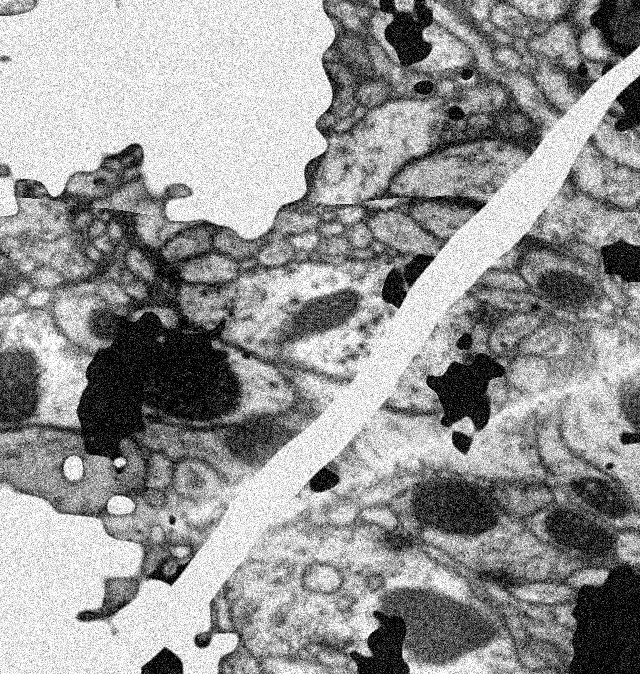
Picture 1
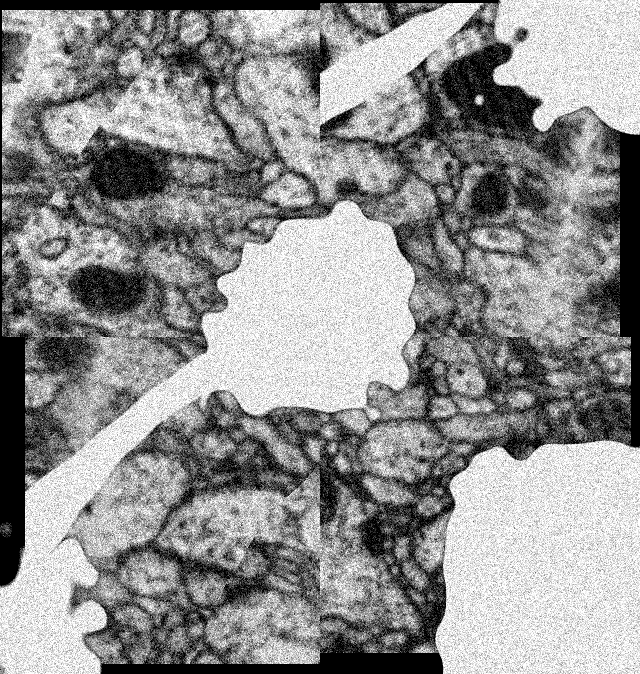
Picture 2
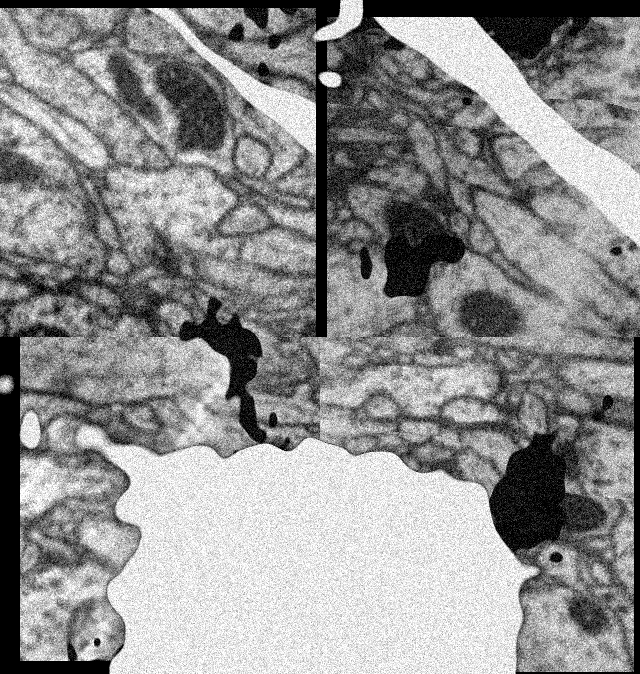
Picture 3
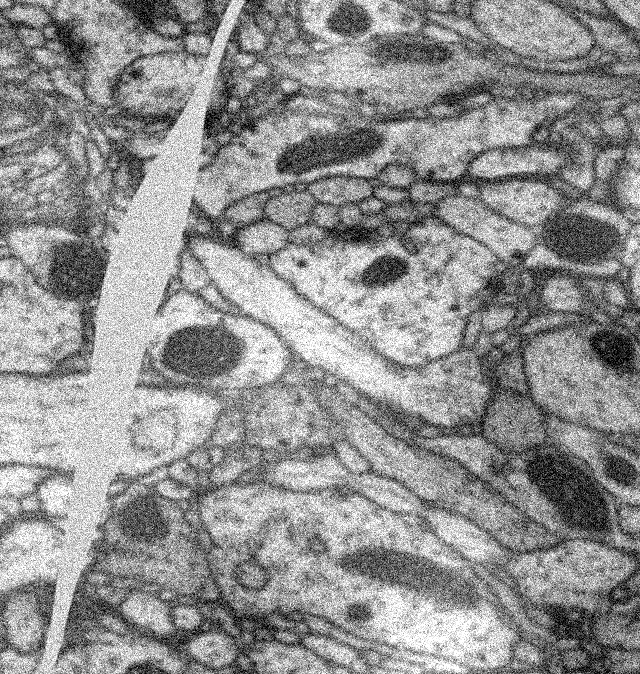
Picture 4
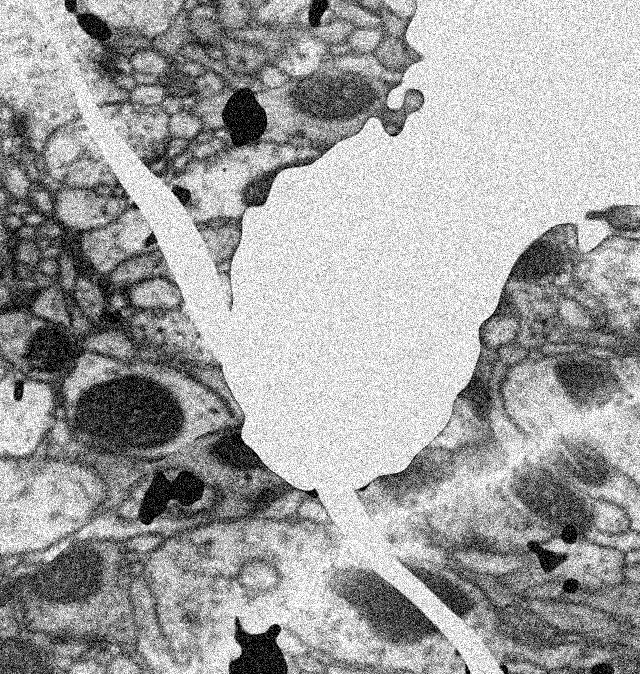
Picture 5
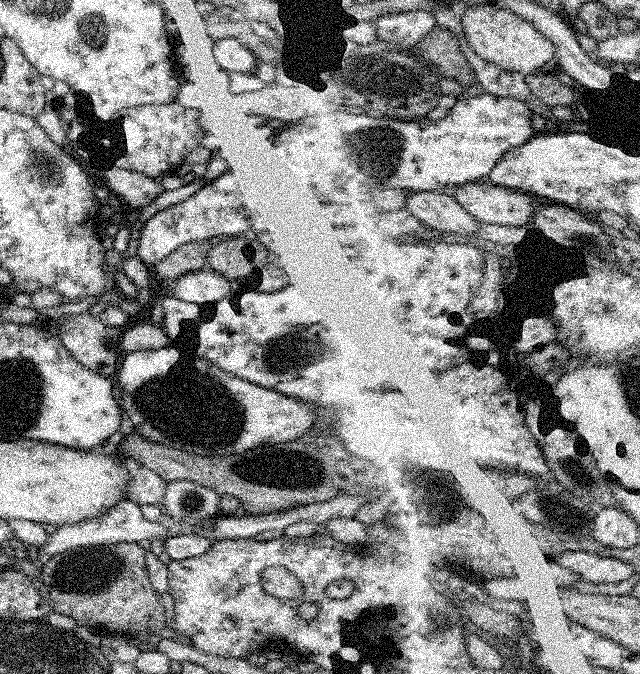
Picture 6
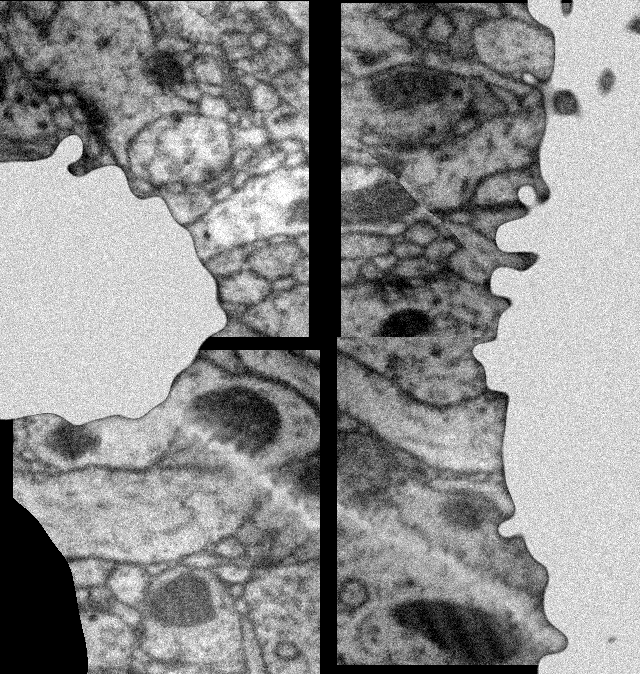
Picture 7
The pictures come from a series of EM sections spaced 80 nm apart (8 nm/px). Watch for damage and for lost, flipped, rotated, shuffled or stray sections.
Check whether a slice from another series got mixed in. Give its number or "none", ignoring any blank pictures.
none

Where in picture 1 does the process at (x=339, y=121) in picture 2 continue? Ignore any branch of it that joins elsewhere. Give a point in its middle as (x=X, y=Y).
(x=38, y=378)

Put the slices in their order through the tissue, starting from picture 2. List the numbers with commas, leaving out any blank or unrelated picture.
2, 6, 1, 5, 7, 4, 3

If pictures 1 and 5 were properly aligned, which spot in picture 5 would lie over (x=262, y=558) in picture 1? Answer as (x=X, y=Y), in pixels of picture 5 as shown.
(x=189, y=557)

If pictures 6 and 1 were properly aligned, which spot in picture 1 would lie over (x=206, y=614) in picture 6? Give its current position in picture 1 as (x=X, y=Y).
(x=256, y=612)

